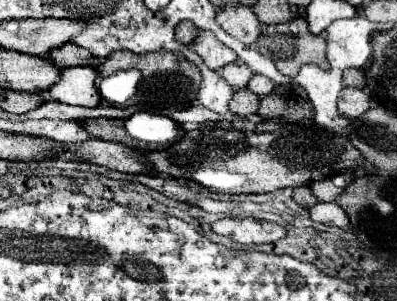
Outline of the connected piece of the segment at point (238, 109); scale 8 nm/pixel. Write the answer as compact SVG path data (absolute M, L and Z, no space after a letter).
M244 88L244 90L234 92L228 108L232 114L248 116L248 114L254 114L258 110L258 104L260 104L260 98L256 94L252 94L248 88Z

